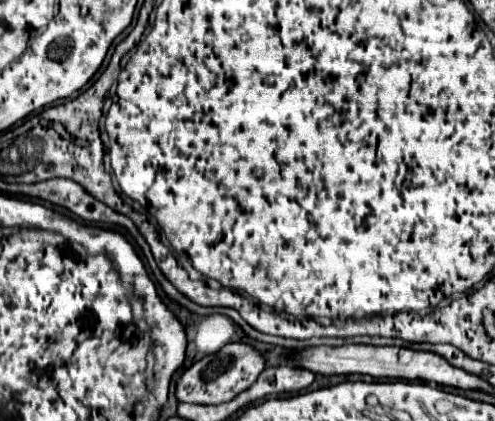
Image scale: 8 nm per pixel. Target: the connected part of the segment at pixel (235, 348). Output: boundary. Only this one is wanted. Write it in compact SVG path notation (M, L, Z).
M228 343L218 353L202 357L190 369L184 371L176 387L176 397L178 401L186 401L186 403L204 403L204 405L226 403L234 399L238 393L246 391L260 377L264 367L266 367L266 359L258 349L246 343Z

